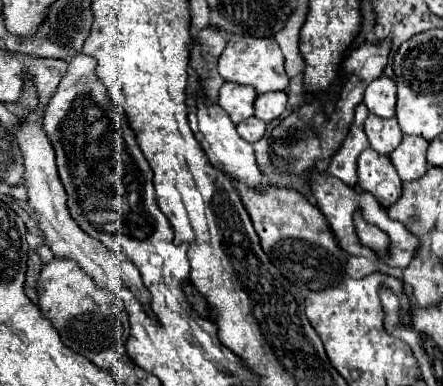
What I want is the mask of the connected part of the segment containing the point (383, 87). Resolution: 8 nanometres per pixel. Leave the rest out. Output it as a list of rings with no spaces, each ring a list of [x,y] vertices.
[[[387,76],[377,78],[365,90],[365,104],[367,104],[369,112],[379,118],[393,118],[395,102],[397,102],[397,86]]]

